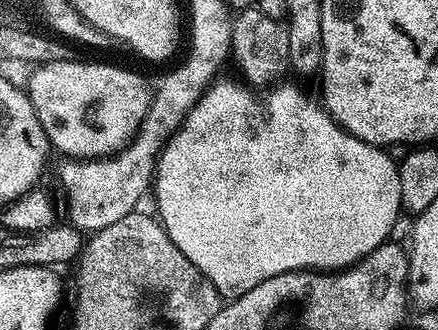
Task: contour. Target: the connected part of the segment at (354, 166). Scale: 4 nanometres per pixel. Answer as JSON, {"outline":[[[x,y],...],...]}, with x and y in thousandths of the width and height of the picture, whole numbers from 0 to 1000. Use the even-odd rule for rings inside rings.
{"outline":[[[491,239],[473,267],[447,309],[447,321],[438,321],[416,379],[397,400],[397,412],[370,445],[352,527],[347,594],[361,603],[361,618],[370,627],[365,664],[393,733],[411,745],[420,782],[429,782],[429,794],[438,794],[438,806],[447,806],[457,830],[466,830],[466,842],[475,842],[484,867],[493,867],[493,879],[509,903],[566,891],[575,867],[594,867],[594,855],[630,830],[701,818],[788,818],[840,770],[849,770],[849,758],[858,758],[870,739],[884,736],[886,718],[897,706],[900,682],[913,664],[920,624],[909,497],[881,464],[888,458],[879,445],[842,436],[813,418],[801,400],[788,400],[724,300],[717,306],[694,270],[678,267],[671,255],[637,252],[626,261],[637,267],[619,264],[607,306],[598,306],[568,252],[541,255],[534,242],[507,239]]]}

